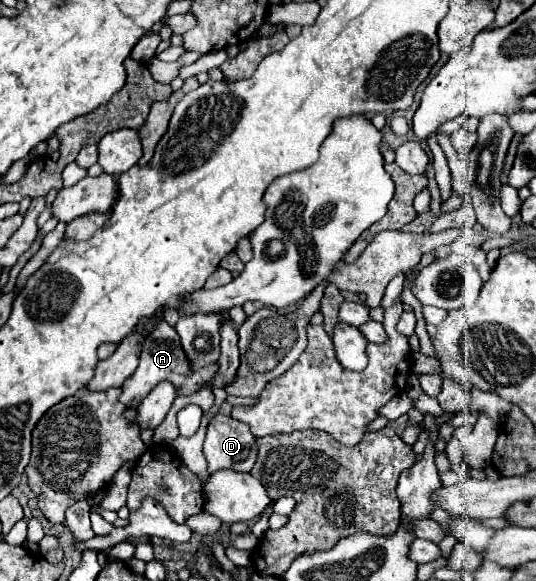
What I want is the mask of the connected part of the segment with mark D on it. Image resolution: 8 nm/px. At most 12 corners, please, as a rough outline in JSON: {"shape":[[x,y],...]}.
{"shape":[[219,412],[207,424],[209,472],[251,472],[257,438],[249,424]]}

